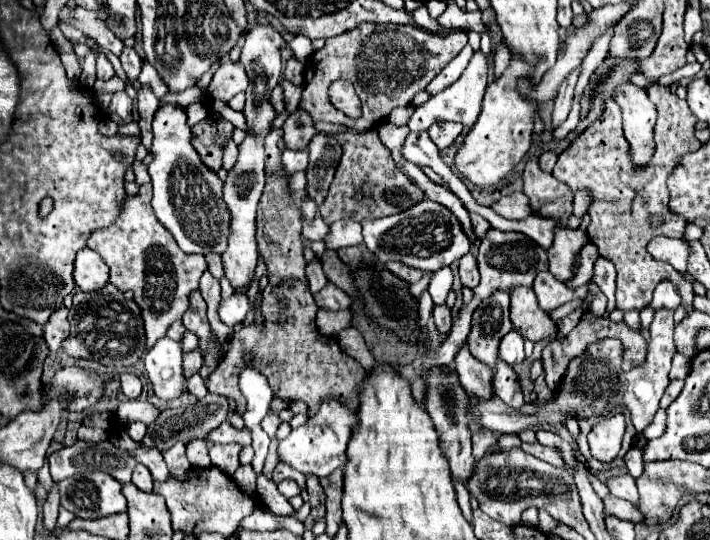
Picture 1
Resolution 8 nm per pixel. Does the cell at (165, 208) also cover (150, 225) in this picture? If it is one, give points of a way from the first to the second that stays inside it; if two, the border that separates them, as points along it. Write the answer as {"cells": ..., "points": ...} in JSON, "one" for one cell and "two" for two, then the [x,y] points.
{"cells":"two","points":[[151,183],[151,203],[158,220],[164,224],[167,231],[170,231],[170,234],[176,239],[178,246],[186,254],[205,255]]}

